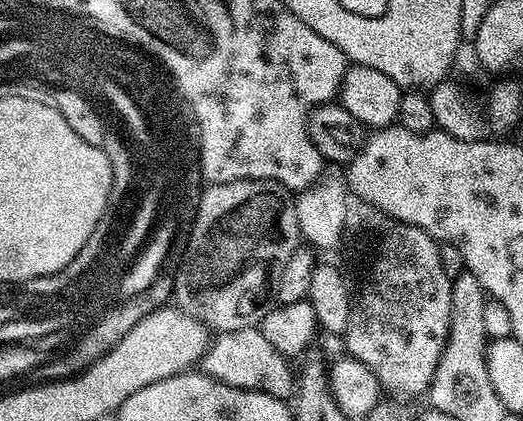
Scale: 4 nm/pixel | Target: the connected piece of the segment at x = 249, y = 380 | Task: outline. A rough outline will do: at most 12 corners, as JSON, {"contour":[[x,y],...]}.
{"contour":[[254,327],[216,334],[199,369],[289,399],[295,373]]}

